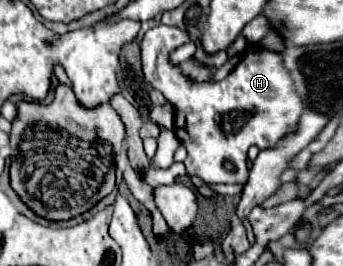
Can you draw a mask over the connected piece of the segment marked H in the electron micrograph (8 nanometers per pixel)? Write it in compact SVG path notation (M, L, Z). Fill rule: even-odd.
M156 25L148 29L140 43L144 77L174 107L174 133L188 151L184 161L188 175L196 175L206 183L246 183L248 149L252 145L272 149L284 135L296 131L302 101L292 75L284 69L280 53L258 47L246 51L226 79L198 83L170 61L170 53L188 41L188 31L178 27Z

